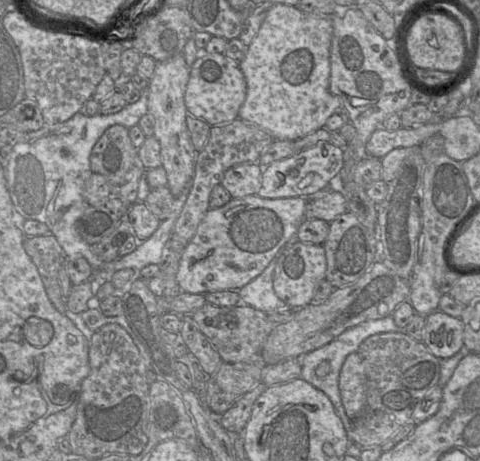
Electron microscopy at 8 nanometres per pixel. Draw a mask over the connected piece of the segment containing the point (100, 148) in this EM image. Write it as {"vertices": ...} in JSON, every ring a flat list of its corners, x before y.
{"vertices":[[123,125,108,127,91,150,91,172,104,175,113,186,119,186,135,164,139,164,137,149]]}

